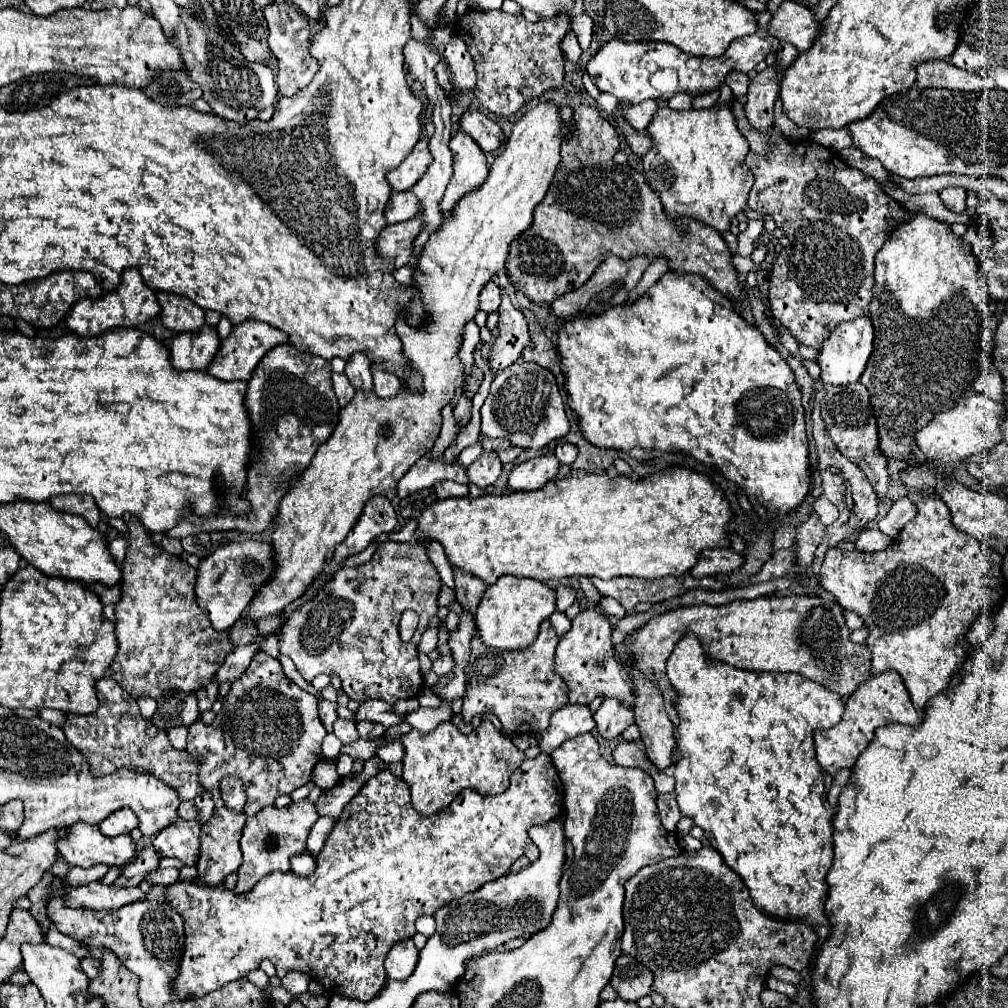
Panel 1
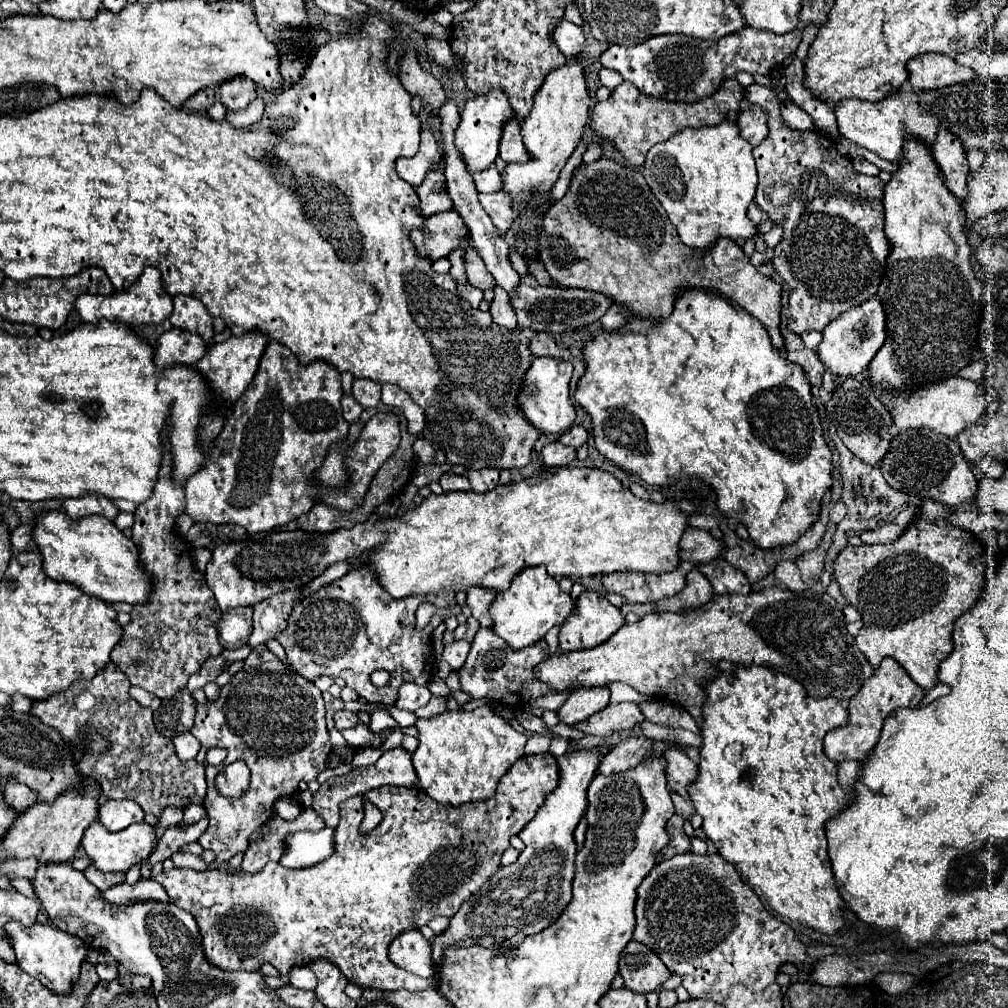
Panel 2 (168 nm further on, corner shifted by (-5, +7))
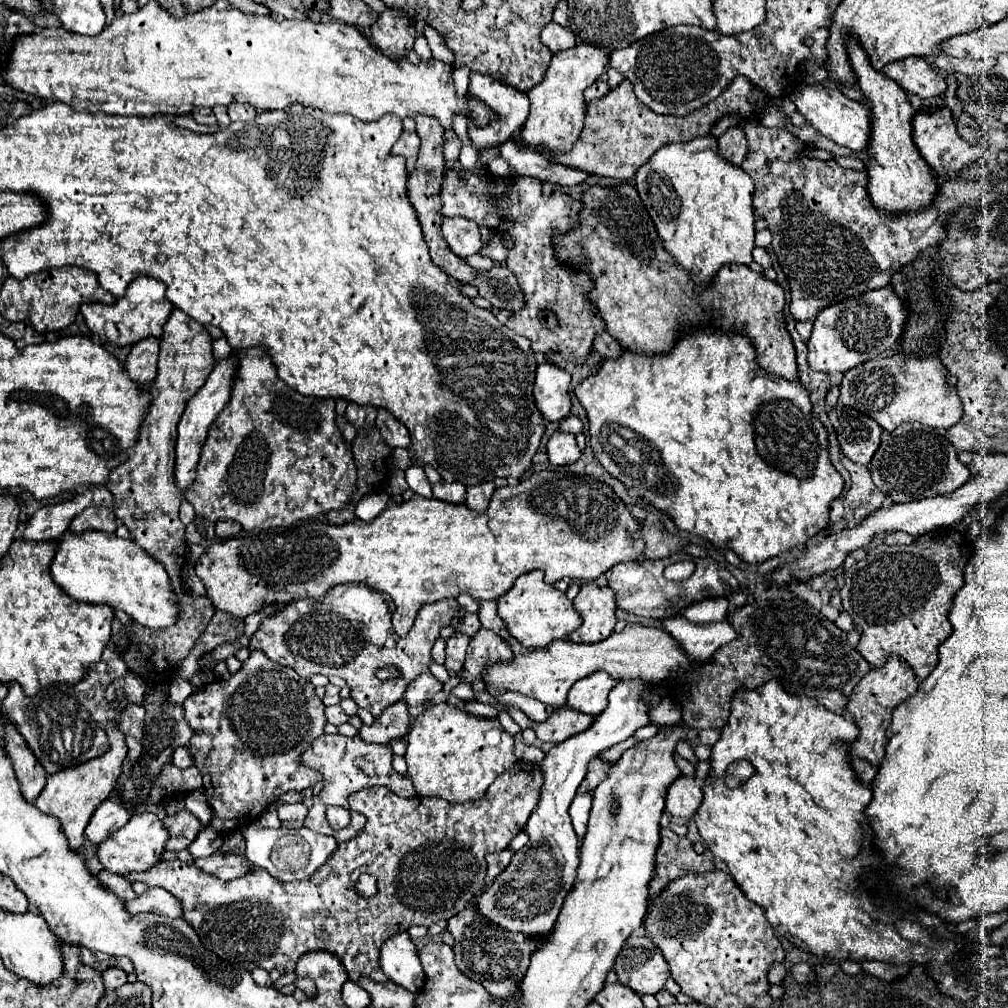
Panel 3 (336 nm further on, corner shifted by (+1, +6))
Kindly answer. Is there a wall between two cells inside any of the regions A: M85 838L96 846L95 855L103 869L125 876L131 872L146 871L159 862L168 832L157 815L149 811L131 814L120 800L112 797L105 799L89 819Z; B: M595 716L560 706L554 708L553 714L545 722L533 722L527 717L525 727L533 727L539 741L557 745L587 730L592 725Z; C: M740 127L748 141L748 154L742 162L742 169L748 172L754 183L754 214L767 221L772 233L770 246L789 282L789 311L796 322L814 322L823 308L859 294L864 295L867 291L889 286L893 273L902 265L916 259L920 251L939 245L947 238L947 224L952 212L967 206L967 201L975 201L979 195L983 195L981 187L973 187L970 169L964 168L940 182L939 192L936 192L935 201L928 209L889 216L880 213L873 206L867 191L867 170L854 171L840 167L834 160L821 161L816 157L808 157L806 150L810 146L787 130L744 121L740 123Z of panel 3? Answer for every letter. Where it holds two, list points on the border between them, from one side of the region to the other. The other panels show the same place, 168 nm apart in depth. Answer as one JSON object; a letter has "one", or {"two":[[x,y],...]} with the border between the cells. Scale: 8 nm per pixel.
{"A":{"two":[[132,814],[124,825],[117,828],[96,846]]},"B":"one","C":"one"}

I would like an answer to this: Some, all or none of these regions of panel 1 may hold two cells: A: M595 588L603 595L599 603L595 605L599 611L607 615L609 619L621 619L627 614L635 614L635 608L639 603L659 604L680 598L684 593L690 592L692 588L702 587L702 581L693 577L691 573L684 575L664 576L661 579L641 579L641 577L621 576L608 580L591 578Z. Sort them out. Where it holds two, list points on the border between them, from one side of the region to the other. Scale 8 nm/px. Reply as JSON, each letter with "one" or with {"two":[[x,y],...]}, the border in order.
{"A":{"two":[[603,596],[611,596],[627,613]]}}

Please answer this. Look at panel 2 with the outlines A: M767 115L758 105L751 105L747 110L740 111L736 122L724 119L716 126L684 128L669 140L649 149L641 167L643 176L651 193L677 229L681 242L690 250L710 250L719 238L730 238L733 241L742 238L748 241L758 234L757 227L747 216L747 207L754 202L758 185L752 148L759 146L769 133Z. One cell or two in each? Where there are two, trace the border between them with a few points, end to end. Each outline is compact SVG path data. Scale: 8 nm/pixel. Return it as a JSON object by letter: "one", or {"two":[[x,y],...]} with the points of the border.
{"A":{"two":[[736,122],[737,132],[752,147]]}}

